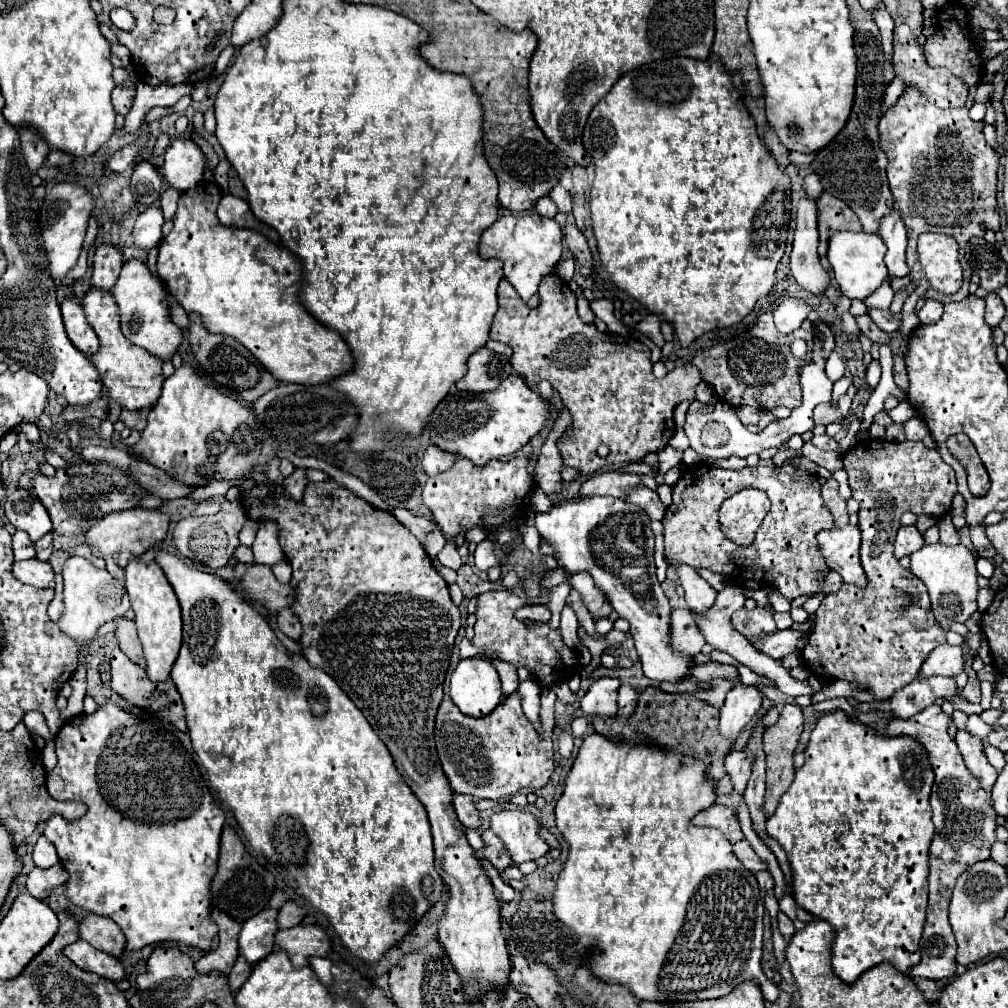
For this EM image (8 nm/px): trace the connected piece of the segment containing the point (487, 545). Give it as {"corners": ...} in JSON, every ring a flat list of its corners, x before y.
{"corners":[[483,540,481,544,477,544,473,556,475,556,475,566,479,570,489,570,499,564,499,560,495,558,495,548,493,548,491,540]]}

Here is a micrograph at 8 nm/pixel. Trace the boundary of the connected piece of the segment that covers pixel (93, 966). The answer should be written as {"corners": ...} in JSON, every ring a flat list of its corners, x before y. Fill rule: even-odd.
{"corners":[[77,940,75,944,69,944,63,954,73,962,77,964,79,968,83,970,89,970,89,972,95,972,107,980,123,980,125,978,125,970,123,970,123,964,121,960,93,948,89,942,85,940]]}

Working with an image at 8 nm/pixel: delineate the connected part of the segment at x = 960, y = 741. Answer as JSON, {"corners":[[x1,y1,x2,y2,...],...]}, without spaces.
{"corners":[[955,710,953,712,953,722,957,726,957,746,963,754,963,760,965,760,965,766,969,768,969,772,981,782,981,786,985,790,991,790,995,780,997,780,997,770,987,762,987,756,985,756,985,740,983,738,977,738,969,732,965,732,965,724,967,724,967,714,961,712,961,710]]}

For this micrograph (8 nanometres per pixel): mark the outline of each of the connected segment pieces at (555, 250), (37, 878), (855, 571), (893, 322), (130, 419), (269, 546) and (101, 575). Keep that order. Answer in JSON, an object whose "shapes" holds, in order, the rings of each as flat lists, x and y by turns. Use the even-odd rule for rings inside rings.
{"shapes":[[[539,214,499,216,499,220,483,232,479,244,479,252,483,258,499,258,503,262,505,278,523,300,529,300,537,292,543,276,553,272,555,264,561,258,561,250,563,250,561,226,553,218,545,218]],[[55,864,53,868,47,870,33,868,33,872,27,876,27,892,33,898,47,900,51,890,55,886,63,886,65,882,67,882,67,870,61,864]],[[847,524,843,528,821,530,817,534,817,542,825,562,831,566,831,570,843,576,843,582,855,586,867,584,867,574,859,558,859,544,861,544,859,526]],[[869,310,869,316,885,332,895,332,901,326,901,314,891,314,889,310]],[[145,408,145,410,121,410,119,420,127,422,127,428,137,428,137,432,143,432,147,426,147,414,149,414,149,408]],[[261,522,257,538,253,542,253,554,257,564,275,566,283,560,283,550,277,542,277,528,273,522]],[[81,556,67,558,67,562,63,564,63,578,65,578,65,590,63,590,65,616,57,622,57,626,77,644,89,644,89,640,107,620,113,620,117,614,123,616,131,608,125,582,113,578,105,568,97,568,95,564,91,564]]]}

